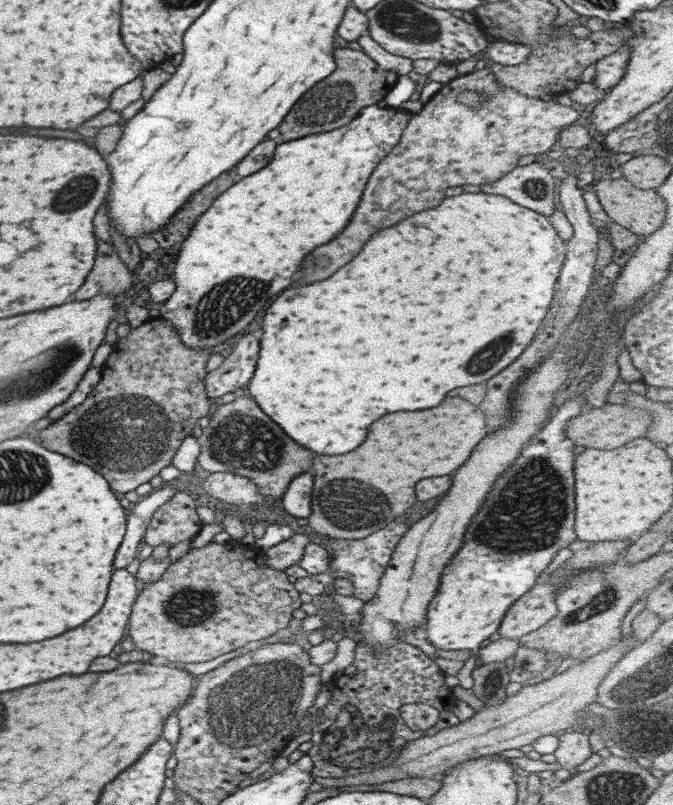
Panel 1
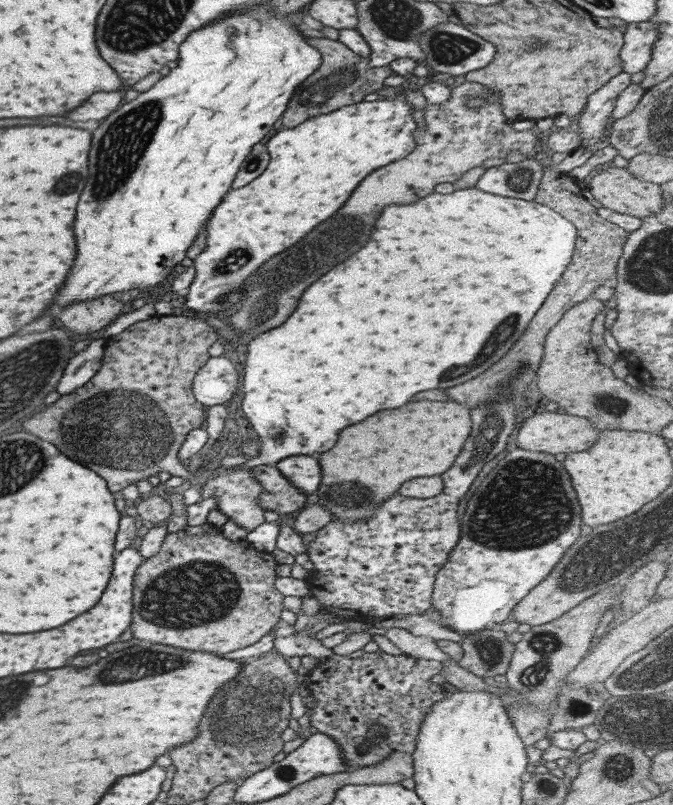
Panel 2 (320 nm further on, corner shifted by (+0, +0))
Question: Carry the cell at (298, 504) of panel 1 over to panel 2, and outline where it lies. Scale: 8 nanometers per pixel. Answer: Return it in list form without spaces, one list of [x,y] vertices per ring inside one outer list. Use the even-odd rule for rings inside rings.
[[[288,456],[273,466],[306,496],[315,491],[320,483],[319,464],[311,456]]]

